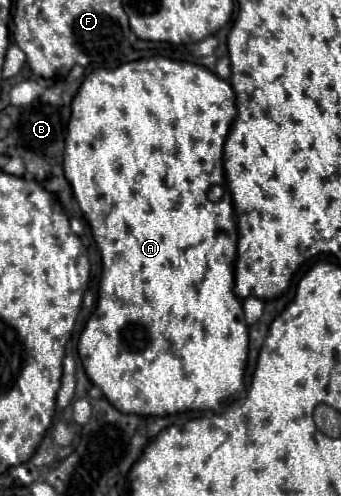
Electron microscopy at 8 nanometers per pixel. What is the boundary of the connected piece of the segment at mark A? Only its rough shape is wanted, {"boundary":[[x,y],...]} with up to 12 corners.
{"boundary":[[94,69],[64,175],[102,255],[78,355],[122,413],[242,391],[234,91]]}

